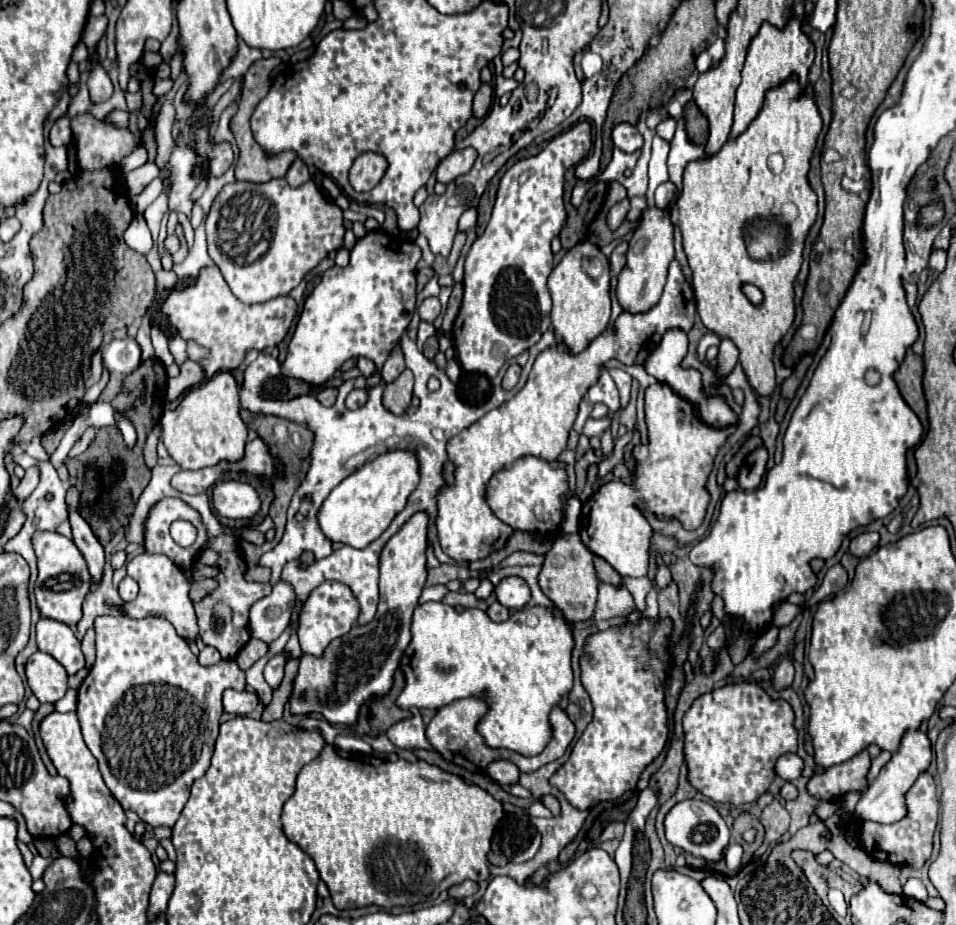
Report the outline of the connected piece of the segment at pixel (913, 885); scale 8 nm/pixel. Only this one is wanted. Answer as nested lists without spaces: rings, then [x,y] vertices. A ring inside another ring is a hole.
[[[909,878],[905,884],[903,884],[903,894],[907,898],[915,898],[919,902],[927,902],[927,890],[925,890],[925,884],[919,880],[919,878]]]

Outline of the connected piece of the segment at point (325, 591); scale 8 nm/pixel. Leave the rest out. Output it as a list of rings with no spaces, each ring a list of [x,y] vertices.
[[[323,582],[323,586],[317,586],[309,594],[309,598],[303,604],[303,610],[299,614],[297,636],[299,636],[303,654],[321,658],[325,648],[329,646],[329,642],[347,634],[353,628],[353,624],[357,622],[357,618],[359,618],[359,602],[351,594],[351,590],[347,590],[347,586],[343,586],[341,582]]]

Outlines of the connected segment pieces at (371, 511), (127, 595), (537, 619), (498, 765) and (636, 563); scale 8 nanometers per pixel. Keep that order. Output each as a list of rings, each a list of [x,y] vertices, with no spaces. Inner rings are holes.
[[[389,450],[387,454],[379,454],[379,458],[367,462],[367,466],[361,466],[359,470],[355,470],[355,474],[347,476],[337,488],[333,488],[333,492],[327,496],[319,510],[319,526],[333,542],[343,542],[353,548],[365,548],[389,528],[393,518],[405,508],[407,498],[411,496],[411,490],[415,490],[417,484],[419,460],[415,458],[415,454],[407,454],[407,450]]]
[[[125,576],[125,578],[121,580],[121,584],[119,584],[119,596],[123,601],[127,602],[134,600],[137,597],[138,591],[138,584],[133,578]]]
[[[427,602],[415,608],[411,632],[413,640],[401,658],[407,684],[397,698],[399,708],[441,708],[453,700],[485,696],[489,712],[481,718],[477,730],[491,748],[509,748],[523,756],[543,752],[551,740],[551,706],[569,694],[573,686],[573,626],[569,626],[563,616],[553,614],[553,610],[545,606],[531,606],[515,612],[505,622],[491,622],[479,608],[463,610],[459,614],[443,602]]]
[[[495,760],[491,762],[491,766],[487,766],[487,774],[499,784],[511,784],[511,782],[517,782],[519,768],[507,760]]]
[[[655,382],[645,390],[645,422],[647,422],[647,432],[649,432],[649,442],[639,444],[633,448],[633,458],[635,458],[635,470],[633,470],[633,484],[619,484],[619,482],[607,482],[601,484],[587,504],[581,508],[579,516],[579,534],[583,544],[603,560],[607,560],[615,572],[621,576],[647,576],[649,572],[649,558],[651,558],[651,524],[645,514],[653,514],[659,520],[667,518],[677,518],[685,530],[697,530],[703,524],[707,506],[709,506],[709,490],[705,488],[707,476],[713,470],[713,460],[719,452],[719,448],[725,444],[727,436],[731,436],[737,430],[737,424],[731,424],[727,428],[713,428],[705,424],[699,418],[699,412],[695,410],[695,404],[681,398],[671,386],[663,382]]]

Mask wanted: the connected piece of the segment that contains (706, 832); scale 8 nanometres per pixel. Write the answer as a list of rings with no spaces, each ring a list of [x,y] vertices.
[[[683,800],[677,802],[665,816],[665,836],[667,840],[681,848],[683,852],[689,852],[693,856],[705,858],[705,860],[719,860],[723,856],[723,850],[729,844],[729,828],[725,824],[725,820],[721,818],[721,814],[703,800]]]

